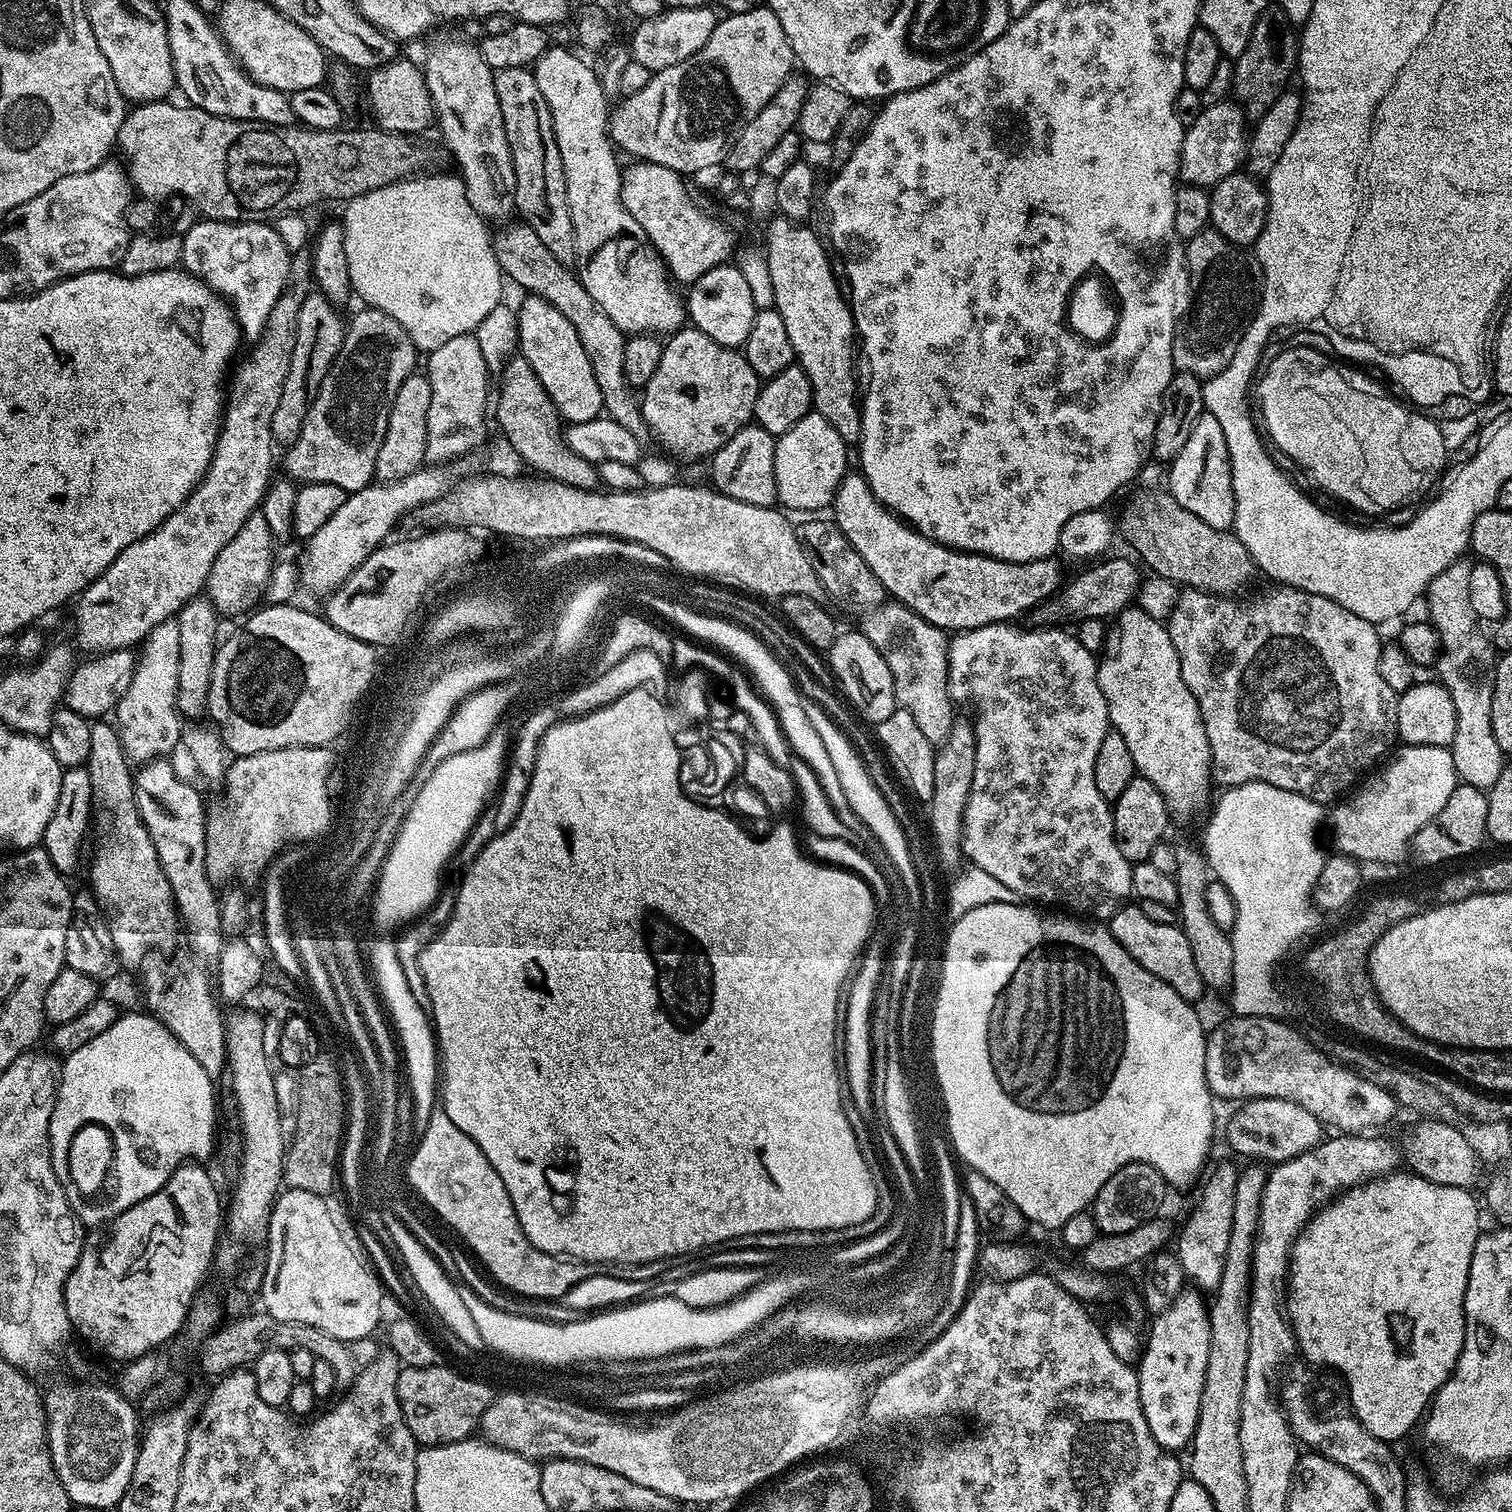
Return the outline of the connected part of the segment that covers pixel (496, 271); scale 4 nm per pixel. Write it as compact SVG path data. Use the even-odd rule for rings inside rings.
M436 170L431 174L417 174L407 180L394 182L390 186L370 190L365 196L355 196L354 199L343 205L342 223L344 225L344 241L346 242L346 262L350 266L353 293L357 297L361 296L367 307L377 308L390 314L390 318L394 318L394 322L398 322L398 326L402 326L402 330L406 330L406 334L410 334L416 349L424 354L438 350L438 346L446 346L446 342L450 342L450 338L475 333L486 314L501 304L503 296L500 295L504 292L504 284L506 285L505 277L501 273L500 263L496 257L496 251L492 245L493 233L491 231L488 233L488 228L484 225L487 224L485 217L470 206L466 186L459 175L447 176L446 173L440 171Z

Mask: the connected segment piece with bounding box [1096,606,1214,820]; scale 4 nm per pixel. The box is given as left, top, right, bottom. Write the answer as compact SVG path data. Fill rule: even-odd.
M1129 606L1115 617L1113 624L1116 625L1111 625L1096 670L1098 686L1102 686L1102 694L1108 703L1108 722L1111 731L1122 734L1126 747L1134 757L1137 773L1146 777L1164 795L1169 813L1175 819L1177 816L1180 820L1188 820L1191 816L1198 815L1204 807L1209 807L1213 799L1212 788L1214 789L1212 751L1206 738L1206 726L1202 722L1198 702L1194 694L1190 694L1182 678L1178 650L1174 650L1174 642L1170 642L1170 634L1161 621L1144 613L1140 607Z

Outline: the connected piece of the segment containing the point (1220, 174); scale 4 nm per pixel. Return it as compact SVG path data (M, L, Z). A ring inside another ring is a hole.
M1229 98L1217 104L1204 104L1198 118L1194 118L1194 122L1185 127L1184 141L1180 151L1179 179L1185 184L1196 184L1199 188L1211 189L1212 185L1222 178L1237 172L1245 163L1248 151L1248 136L1246 135L1246 128L1244 132L1244 123L1246 123L1244 109L1235 99Z

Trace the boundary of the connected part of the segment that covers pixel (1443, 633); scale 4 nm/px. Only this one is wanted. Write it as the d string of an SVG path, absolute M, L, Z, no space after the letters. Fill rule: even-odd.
M1461 558L1430 582L1426 593L1427 619L1440 635L1440 647L1443 649L1438 661L1439 683L1443 684L1450 698L1454 698L1456 729L1450 751L1457 777L1463 783L1487 790L1494 786L1494 782L1498 782L1498 774L1502 774L1506 763L1506 753L1498 746L1492 725L1492 695L1496 685L1498 652L1489 637L1487 640L1476 633L1478 619L1471 609L1469 593L1472 566L1471 559Z

